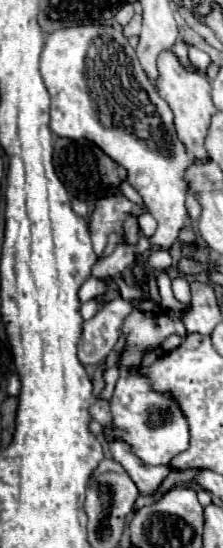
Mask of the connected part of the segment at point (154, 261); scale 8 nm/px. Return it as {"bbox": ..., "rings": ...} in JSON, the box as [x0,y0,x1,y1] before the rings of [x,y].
{"bbox":[148,249,172,271],"rings":[[[158,249],[149,255],[148,263],[155,271],[164,271],[172,265],[172,257],[168,251]]]}

